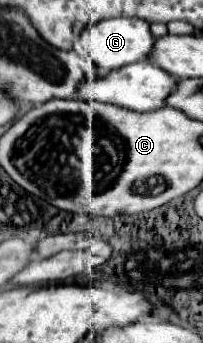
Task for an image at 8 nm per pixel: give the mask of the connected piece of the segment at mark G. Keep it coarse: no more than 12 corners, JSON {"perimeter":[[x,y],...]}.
{"perimeter":[[143,19],[89,25],[81,45],[99,71],[147,59],[155,35]]}

